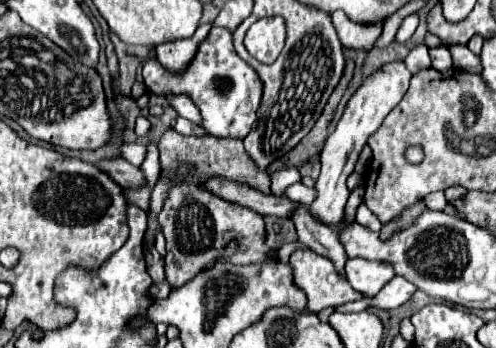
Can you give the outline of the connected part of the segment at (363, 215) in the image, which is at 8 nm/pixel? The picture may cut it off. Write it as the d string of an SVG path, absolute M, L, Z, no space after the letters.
M364 202L358 206L356 222L358 222L358 224L362 224L362 226L366 226L366 228L370 228L370 230L376 230L376 232L382 228L382 224L378 222L378 218L376 218L368 208L366 208L366 204L364 204Z

